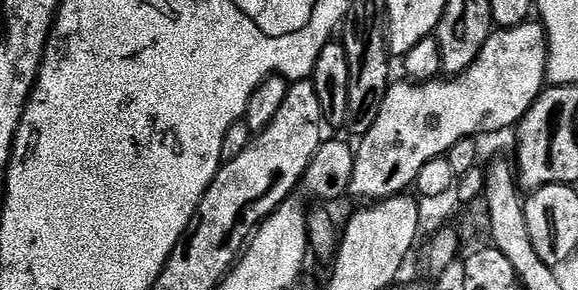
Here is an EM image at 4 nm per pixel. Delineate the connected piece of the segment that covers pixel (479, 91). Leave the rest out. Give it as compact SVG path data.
M526 21L518 27L494 30L479 57L475 57L473 64L462 75L438 77L432 82L404 81L392 84L383 97L383 105L379 105L379 117L375 117L375 125L371 125L371 129L360 136L358 143L361 144L356 144L348 194L365 199L361 201L376 201L408 192L423 165L433 158L448 156L451 145L464 139L489 135L492 131L516 128L547 86L545 70L548 52L549 42L544 27L540 22Z

